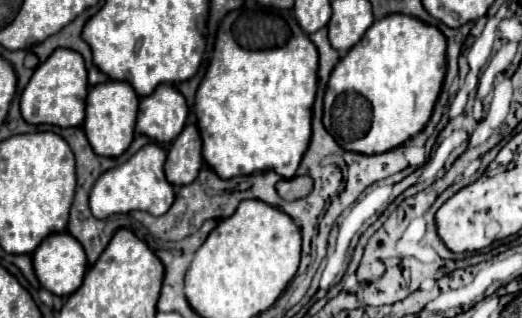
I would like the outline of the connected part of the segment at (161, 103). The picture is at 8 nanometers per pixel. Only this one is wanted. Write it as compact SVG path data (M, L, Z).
M161 84L151 96L141 98L135 132L161 144L171 144L181 134L187 114L189 108L183 94L171 84Z

